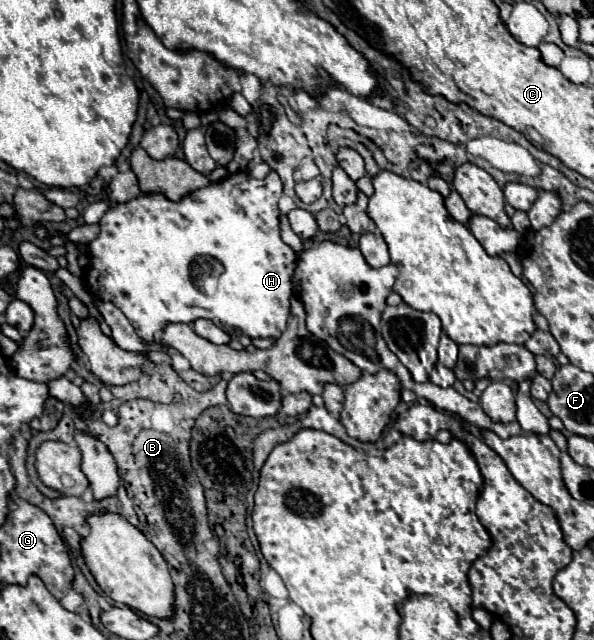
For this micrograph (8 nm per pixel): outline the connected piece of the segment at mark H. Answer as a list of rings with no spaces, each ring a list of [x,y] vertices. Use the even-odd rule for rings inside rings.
[[[236,172],[216,184],[208,184],[200,190],[190,192],[180,202],[172,202],[160,194],[140,194],[126,204],[116,204],[102,216],[100,234],[90,244],[92,266],[86,276],[86,284],[98,300],[116,304],[144,342],[152,342],[168,322],[192,324],[198,318],[212,320],[232,338],[250,336],[278,340],[290,316],[290,298],[294,288],[292,272],[298,260],[296,252],[280,238],[280,196],[282,180],[280,176],[276,176],[276,172],[270,172],[262,180],[256,180],[246,172]],[[208,258],[214,258],[224,266],[224,272],[220,274],[222,304],[218,300],[218,294],[204,294],[192,280],[204,278],[208,274]],[[204,262],[206,272],[202,268]],[[196,266],[200,268],[198,274],[194,270]]]

